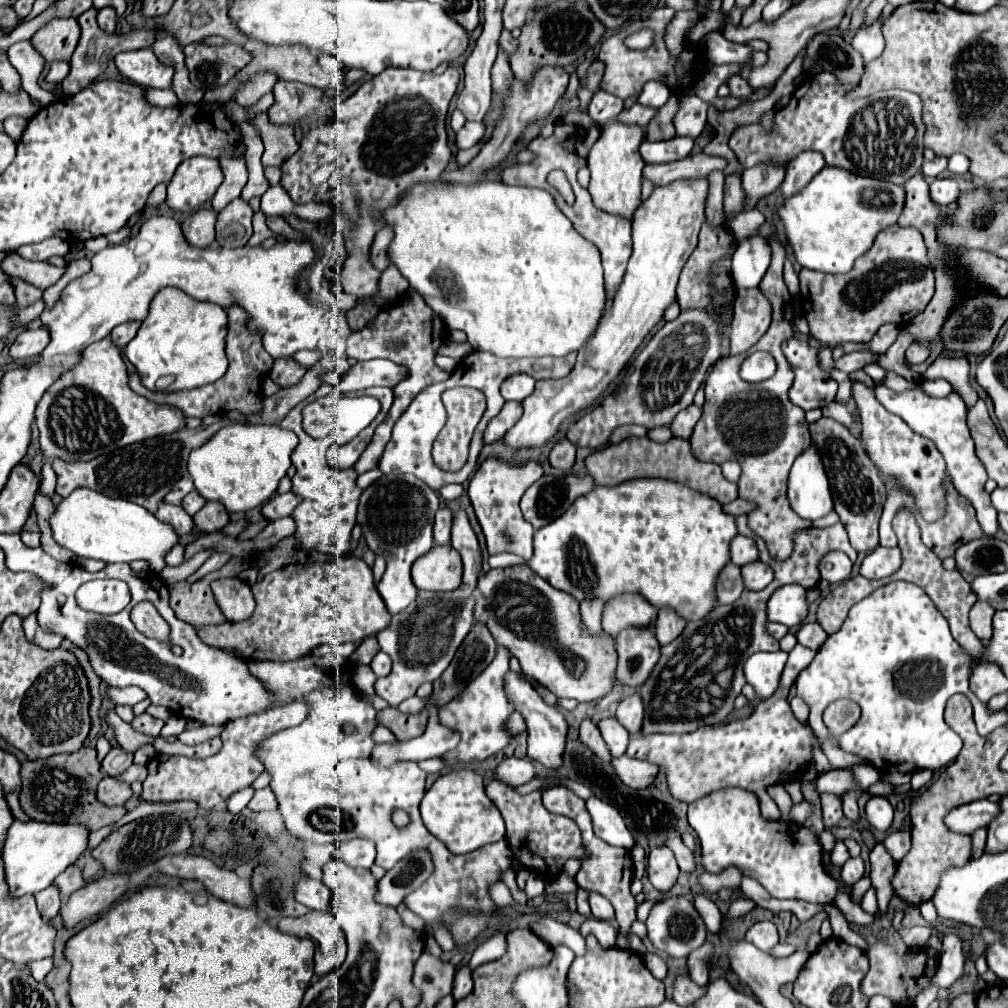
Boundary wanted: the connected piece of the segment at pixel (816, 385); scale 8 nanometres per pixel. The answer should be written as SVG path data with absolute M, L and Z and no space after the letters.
M792 338L782 344L782 352L792 362L796 372L796 380L790 390L790 400L796 406L802 410L812 410L822 408L834 400L838 384L830 378L828 372L822 370L818 362L818 350L812 348L808 340Z

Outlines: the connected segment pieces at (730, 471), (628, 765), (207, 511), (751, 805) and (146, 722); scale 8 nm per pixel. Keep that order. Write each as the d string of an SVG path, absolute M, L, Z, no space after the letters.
M724 462L724 464L720 464L720 468L722 468L722 474L724 474L726 480L738 482L738 478L740 478L740 466L738 466L738 462Z
M620 756L612 760L618 778L622 780L622 784L626 784L632 790L642 790L648 788L654 778L658 776L658 766L650 764L650 762L642 762L636 758L628 758L628 756Z
M206 502L204 508L194 516L194 524L204 534L222 530L230 522L228 510L220 502Z
M726 788L720 792L712 792L710 796L692 802L688 808L688 822L696 830L700 838L700 864L708 872L722 872L728 866L736 866L742 870L742 874L756 878L774 898L798 898L814 904L834 904L838 892L846 892L852 896L852 888L846 888L846 884L840 884L838 880L832 880L824 866L822 866L822 846L818 842L818 836L806 828L800 828L798 834L778 832L778 822L768 822L760 814L758 799L754 793L741 788Z
M140 714L132 720L132 728L138 730L138 732L144 732L144 734L150 734L150 736L158 736L160 730L162 730L164 722L158 720L158 718L152 718L150 714Z

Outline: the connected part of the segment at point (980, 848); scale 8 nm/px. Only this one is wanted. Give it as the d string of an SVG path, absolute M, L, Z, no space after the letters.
M978 828L972 836L972 858L980 858L984 852L984 842L986 842L986 828Z

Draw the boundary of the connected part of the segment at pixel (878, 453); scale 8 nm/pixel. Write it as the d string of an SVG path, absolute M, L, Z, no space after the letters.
M854 380L852 382L852 398L854 398L856 406L860 408L860 418L862 418L860 440L864 442L870 460L884 474L886 482L890 482L890 478L896 478L904 488L908 488L916 496L916 504L928 522L938 520L944 514L942 482L946 478L946 464L944 464L944 456L940 456L936 444L928 438L912 432L908 428L908 424L904 420L900 420L896 414L890 414L876 400L874 388L868 388L866 384Z

